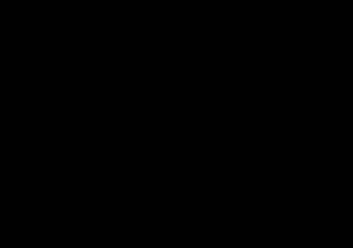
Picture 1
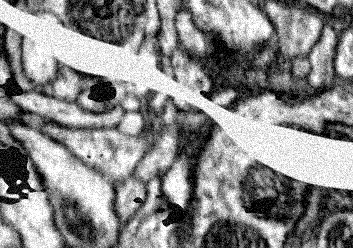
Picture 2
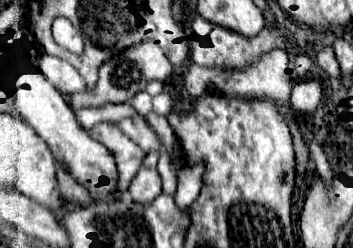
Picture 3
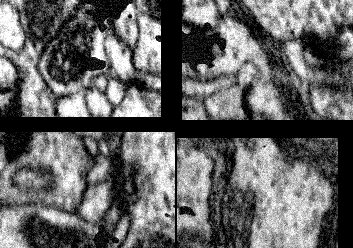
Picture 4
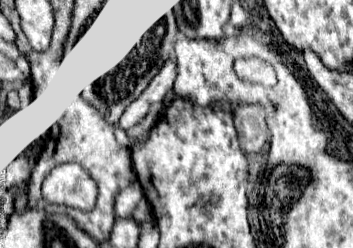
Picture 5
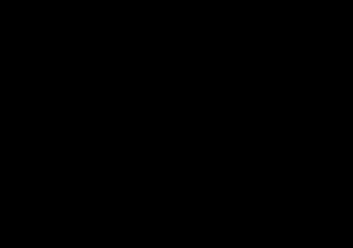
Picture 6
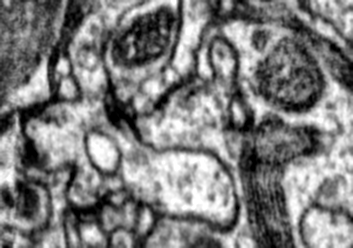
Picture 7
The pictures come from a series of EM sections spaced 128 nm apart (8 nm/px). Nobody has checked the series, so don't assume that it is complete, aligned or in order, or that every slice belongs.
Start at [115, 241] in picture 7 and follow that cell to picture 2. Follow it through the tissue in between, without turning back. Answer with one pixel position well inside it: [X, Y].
[130, 194]

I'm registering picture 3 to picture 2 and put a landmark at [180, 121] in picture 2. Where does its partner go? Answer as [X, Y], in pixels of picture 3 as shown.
[198, 105]

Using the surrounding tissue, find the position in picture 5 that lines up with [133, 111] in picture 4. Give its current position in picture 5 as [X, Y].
[180, 135]

